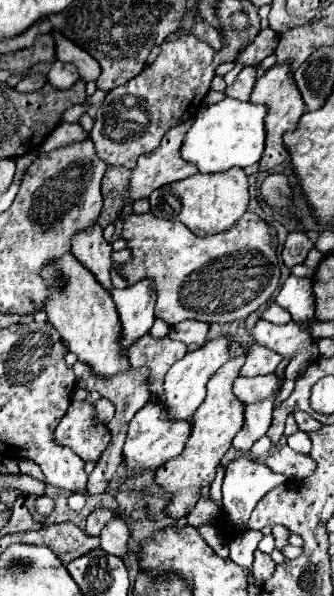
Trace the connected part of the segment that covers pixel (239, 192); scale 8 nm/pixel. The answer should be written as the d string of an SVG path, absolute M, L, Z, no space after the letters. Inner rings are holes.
M231 168L229 172L217 174L193 174L181 182L173 182L169 186L157 188L151 196L151 212L157 218L179 220L195 234L217 234L231 228L247 210L249 192L247 192L247 176L241 168Z

